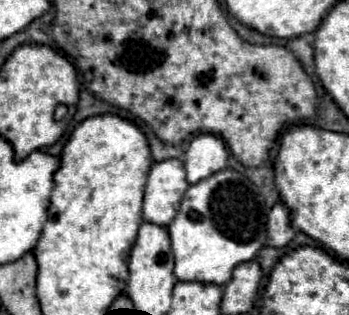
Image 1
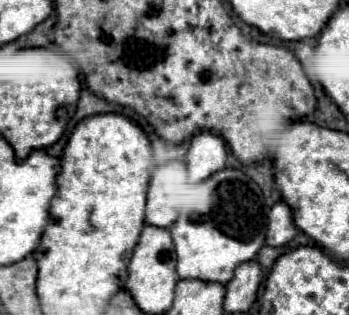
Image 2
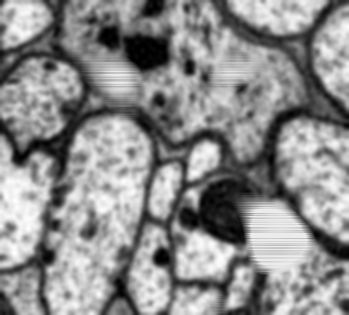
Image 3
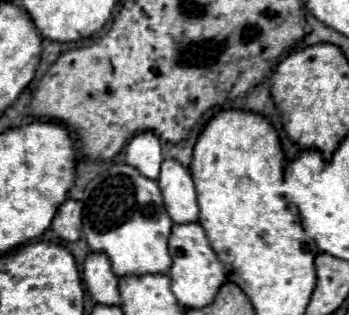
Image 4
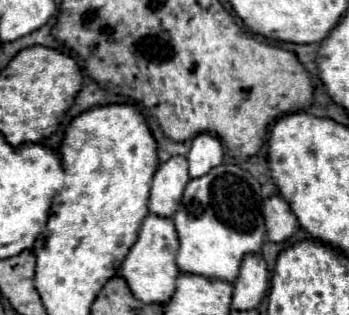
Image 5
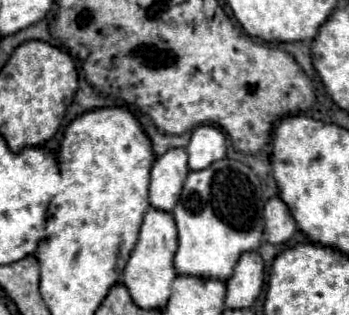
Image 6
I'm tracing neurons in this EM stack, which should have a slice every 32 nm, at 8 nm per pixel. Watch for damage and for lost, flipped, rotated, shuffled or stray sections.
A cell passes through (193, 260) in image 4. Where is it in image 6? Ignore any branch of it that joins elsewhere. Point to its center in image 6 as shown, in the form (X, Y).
(148, 277)

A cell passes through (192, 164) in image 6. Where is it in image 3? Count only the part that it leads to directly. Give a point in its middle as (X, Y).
(206, 157)

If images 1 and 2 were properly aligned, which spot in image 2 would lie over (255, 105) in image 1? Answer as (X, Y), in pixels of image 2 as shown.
(254, 104)

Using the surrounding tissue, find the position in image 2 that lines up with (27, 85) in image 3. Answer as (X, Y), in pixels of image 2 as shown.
(22, 84)

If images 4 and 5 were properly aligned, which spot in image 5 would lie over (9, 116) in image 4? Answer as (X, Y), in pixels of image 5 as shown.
(330, 108)

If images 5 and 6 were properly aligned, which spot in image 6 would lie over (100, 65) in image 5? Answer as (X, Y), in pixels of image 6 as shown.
(95, 69)

